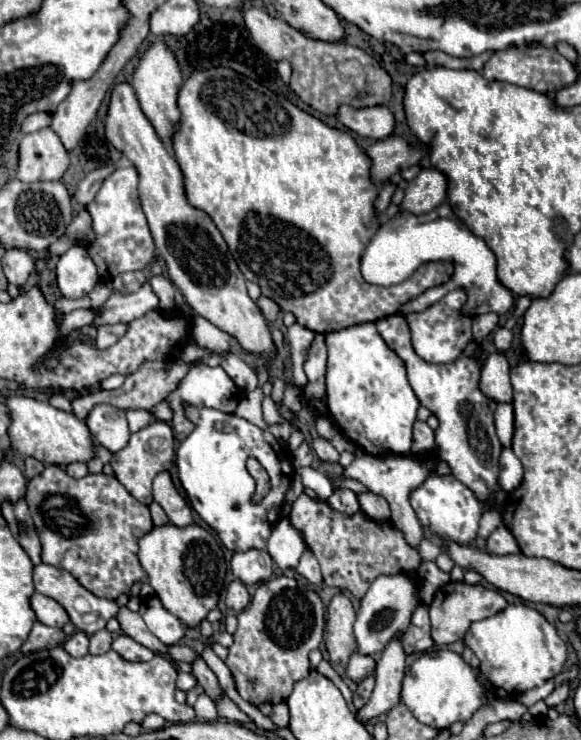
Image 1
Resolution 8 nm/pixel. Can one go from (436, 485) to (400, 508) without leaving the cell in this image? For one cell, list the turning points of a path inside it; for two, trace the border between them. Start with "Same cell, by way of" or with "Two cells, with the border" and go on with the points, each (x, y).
Two cells, with the border (424, 537), (423, 527), (411, 506), (410, 497), (428, 477)

